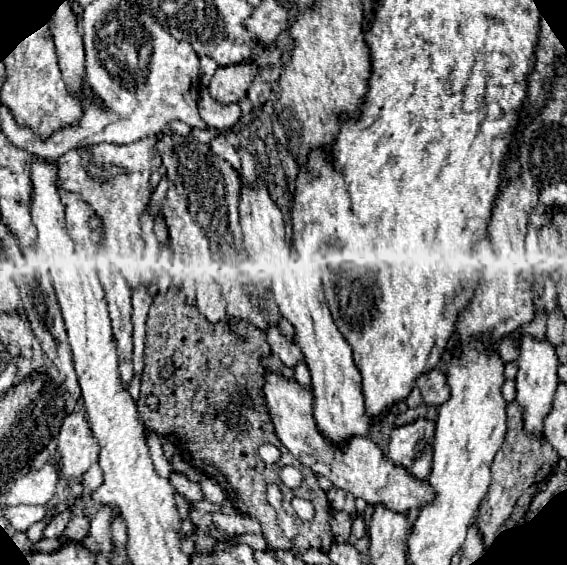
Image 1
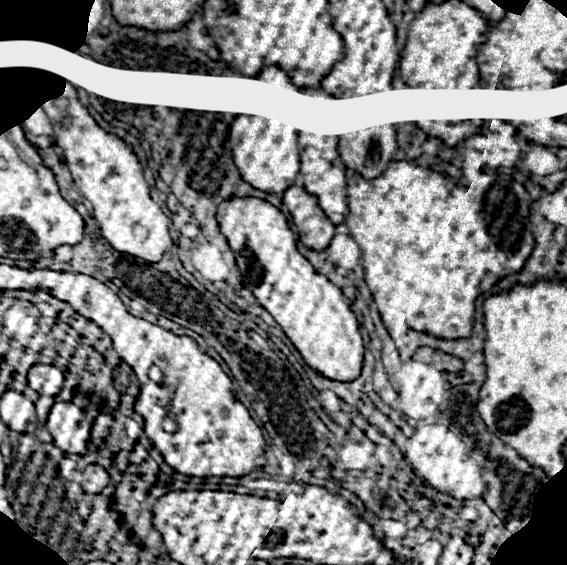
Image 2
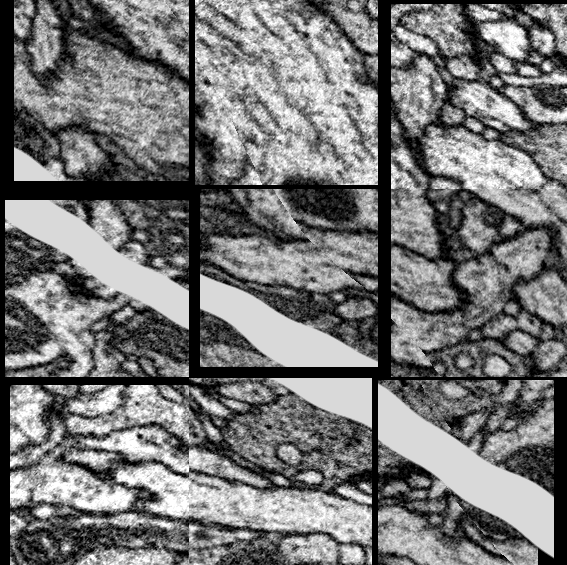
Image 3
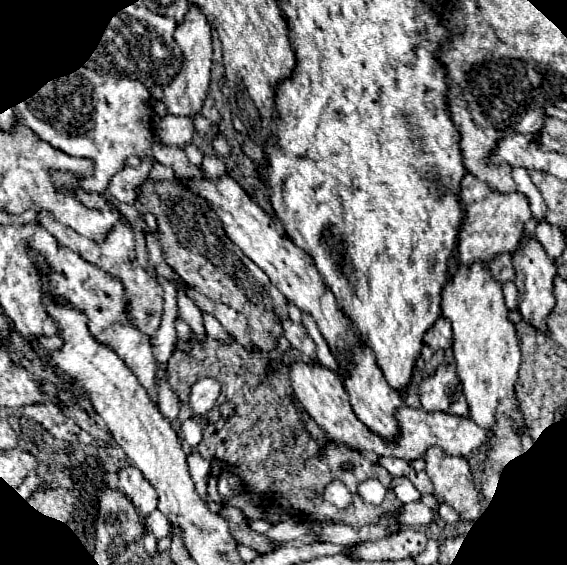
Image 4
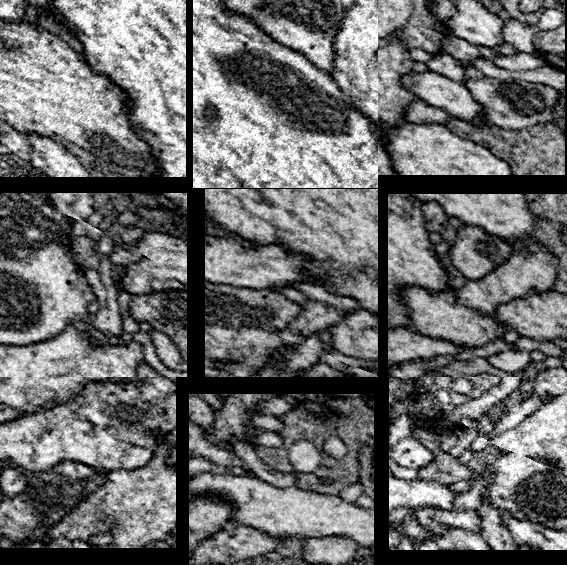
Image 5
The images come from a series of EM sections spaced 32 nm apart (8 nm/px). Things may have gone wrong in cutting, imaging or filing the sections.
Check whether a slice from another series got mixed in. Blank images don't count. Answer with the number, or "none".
2

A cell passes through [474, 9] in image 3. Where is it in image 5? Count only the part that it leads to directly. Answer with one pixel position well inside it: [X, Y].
[445, 9]

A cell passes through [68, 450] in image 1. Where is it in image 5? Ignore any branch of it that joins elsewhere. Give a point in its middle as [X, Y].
[341, 552]

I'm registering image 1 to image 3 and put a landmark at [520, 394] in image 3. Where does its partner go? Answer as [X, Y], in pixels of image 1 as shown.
[306, 564]

